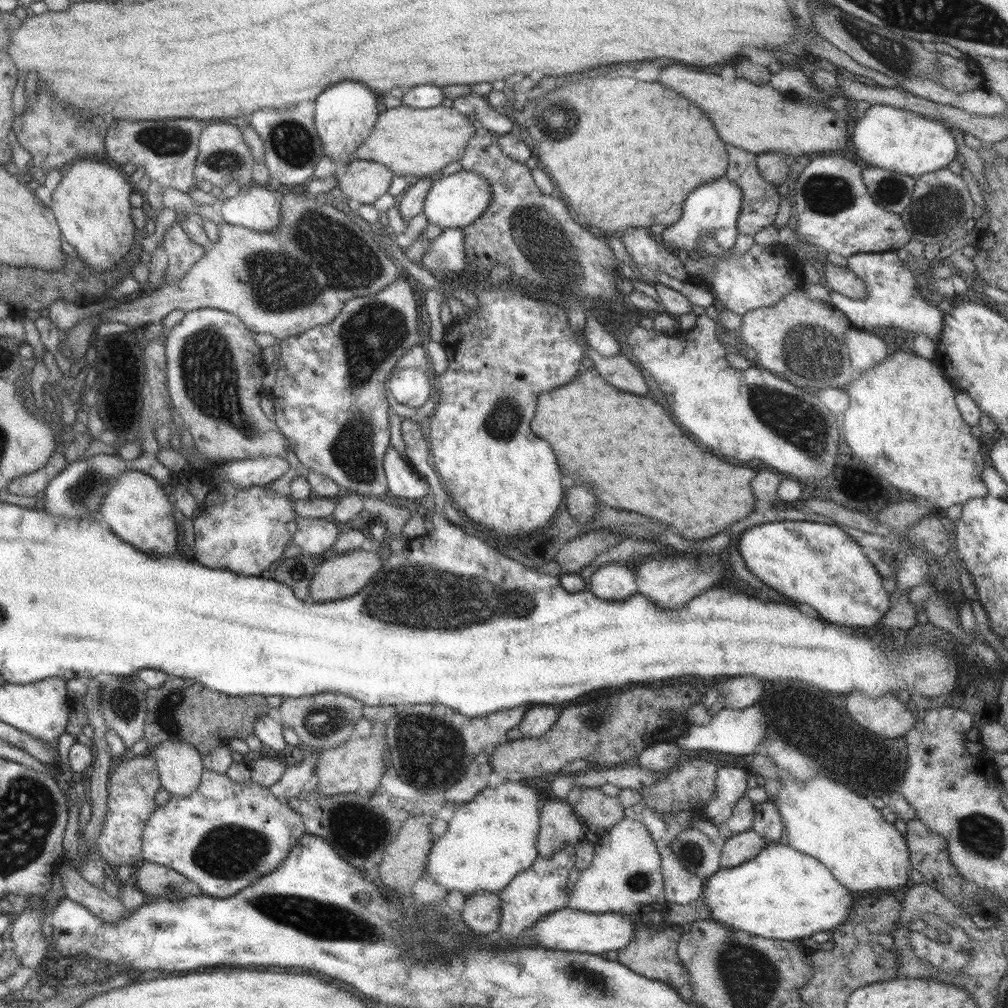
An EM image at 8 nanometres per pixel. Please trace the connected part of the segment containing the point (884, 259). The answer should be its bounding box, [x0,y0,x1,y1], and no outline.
[829,251,944,344]

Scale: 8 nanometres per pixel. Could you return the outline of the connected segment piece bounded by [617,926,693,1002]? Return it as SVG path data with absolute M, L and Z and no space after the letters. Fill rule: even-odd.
M634 926L631 940L628 940L622 949L617 950L617 962L620 962L629 971L635 972L639 976L649 980L659 980L659 983L673 987L681 1001L689 1002L693 994L691 983L689 983L689 974L687 969L681 965L676 953L681 933L682 929L679 928L677 930L666 928L665 930L653 932L649 928Z

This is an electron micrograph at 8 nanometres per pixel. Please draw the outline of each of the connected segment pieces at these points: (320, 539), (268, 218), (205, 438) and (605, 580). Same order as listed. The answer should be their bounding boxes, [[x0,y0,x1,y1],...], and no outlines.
[[290,518,338,558],[220,183,282,232],[165,307,291,466],[589,563,637,600]]

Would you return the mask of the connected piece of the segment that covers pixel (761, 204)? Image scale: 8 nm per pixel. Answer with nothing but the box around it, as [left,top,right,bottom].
[724,144,779,235]

